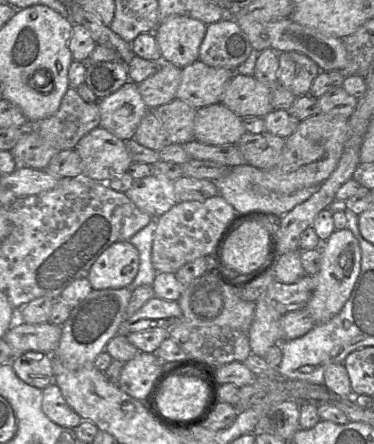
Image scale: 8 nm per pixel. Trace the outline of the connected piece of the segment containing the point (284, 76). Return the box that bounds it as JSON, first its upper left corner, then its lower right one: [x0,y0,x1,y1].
[276,51,321,97]

